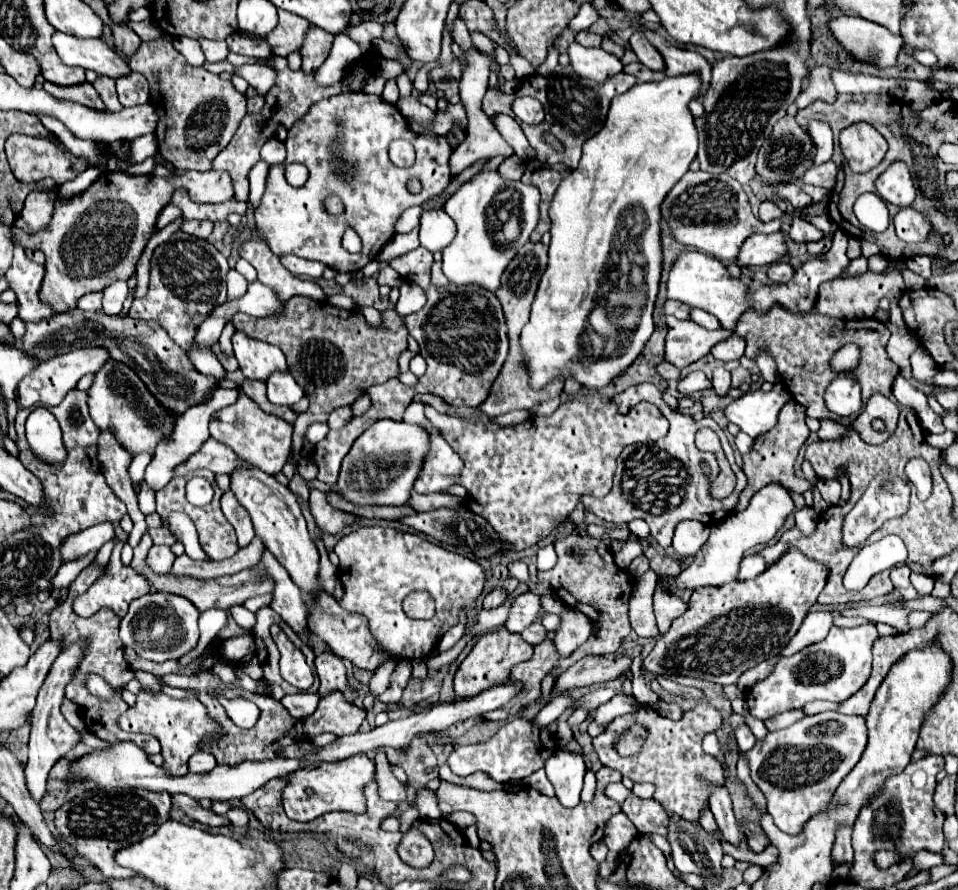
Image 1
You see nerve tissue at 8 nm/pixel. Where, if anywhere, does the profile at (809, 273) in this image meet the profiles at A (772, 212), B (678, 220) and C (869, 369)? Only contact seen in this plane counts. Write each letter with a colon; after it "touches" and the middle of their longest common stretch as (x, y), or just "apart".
A: apart
B: touches (712, 255)
C: touches (768, 310)

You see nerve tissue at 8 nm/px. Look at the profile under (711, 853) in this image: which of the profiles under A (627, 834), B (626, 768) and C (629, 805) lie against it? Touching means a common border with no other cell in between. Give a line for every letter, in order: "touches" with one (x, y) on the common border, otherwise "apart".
A: apart
B: touches (682, 817)
C: touches (667, 824)

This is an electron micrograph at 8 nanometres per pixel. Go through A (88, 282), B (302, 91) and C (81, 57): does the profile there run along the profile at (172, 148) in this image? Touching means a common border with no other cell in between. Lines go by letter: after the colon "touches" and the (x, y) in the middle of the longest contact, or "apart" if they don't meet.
A: touches (198, 170)
B: touches (228, 142)
C: touches (128, 65)

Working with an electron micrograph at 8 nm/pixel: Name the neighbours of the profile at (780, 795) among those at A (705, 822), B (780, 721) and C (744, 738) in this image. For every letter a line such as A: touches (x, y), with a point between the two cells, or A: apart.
A: apart
B: touches (787, 726)
C: touches (750, 748)

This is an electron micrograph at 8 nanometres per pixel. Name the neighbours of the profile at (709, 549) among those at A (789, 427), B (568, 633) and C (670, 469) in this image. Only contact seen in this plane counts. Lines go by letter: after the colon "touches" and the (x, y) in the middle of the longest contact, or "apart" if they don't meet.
A: touches (762, 488)
B: apart
C: touches (724, 518)

